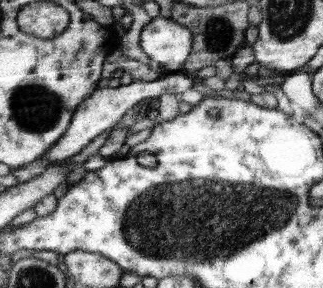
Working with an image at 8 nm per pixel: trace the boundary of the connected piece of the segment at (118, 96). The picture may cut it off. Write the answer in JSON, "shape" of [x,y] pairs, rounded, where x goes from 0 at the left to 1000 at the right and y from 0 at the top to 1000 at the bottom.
{"shape":[[[536,250],[502,253],[498,267],[461,285],[412,278],[393,295],[375,292],[353,306],[337,299],[300,306],[300,316],[291,316],[276,340],[263,344],[263,372],[238,368],[238,399],[226,399],[226,427],[214,427],[214,455],[201,455],[201,465],[180,483],[180,493],[158,517],[139,524],[124,552],[149,552],[158,566],[198,566],[217,545],[257,524],[260,510],[272,507],[307,469],[356,444],[393,389],[427,372],[449,375],[449,347],[492,337],[511,316],[560,330],[579,309],[598,306],[604,285],[604,264]]]}

